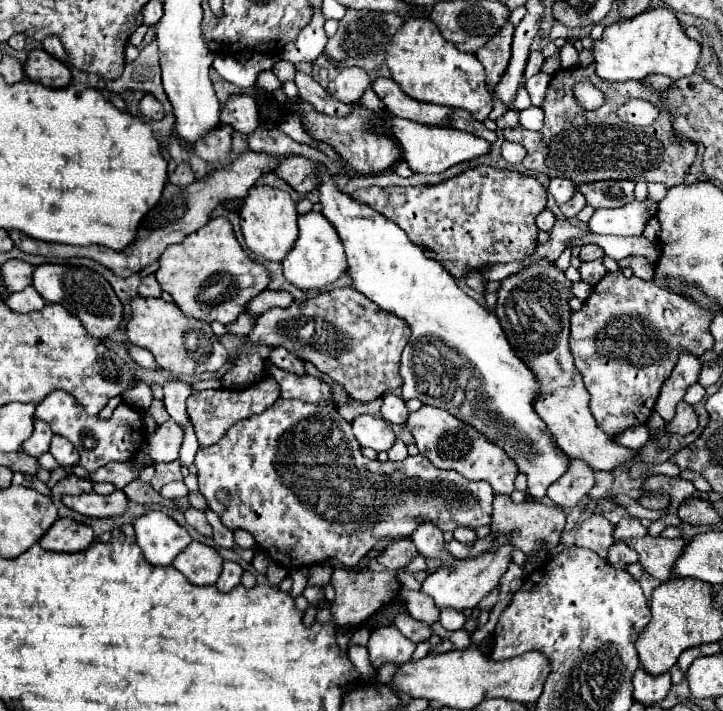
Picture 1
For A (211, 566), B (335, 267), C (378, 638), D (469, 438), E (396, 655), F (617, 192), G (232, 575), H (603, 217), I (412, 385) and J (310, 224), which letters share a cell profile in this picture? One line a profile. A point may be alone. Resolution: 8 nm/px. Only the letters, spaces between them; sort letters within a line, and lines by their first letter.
A
B J
C E
D
F
G
H
I

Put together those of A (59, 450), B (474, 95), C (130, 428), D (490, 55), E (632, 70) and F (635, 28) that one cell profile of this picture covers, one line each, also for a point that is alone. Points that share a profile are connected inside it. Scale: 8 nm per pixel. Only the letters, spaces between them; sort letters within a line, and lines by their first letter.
A
B
C
D
E F

